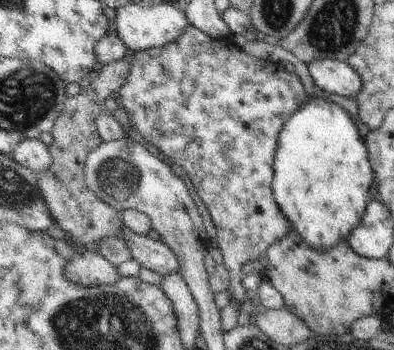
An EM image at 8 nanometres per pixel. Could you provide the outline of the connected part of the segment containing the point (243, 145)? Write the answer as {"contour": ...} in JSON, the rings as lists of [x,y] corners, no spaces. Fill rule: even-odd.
{"contour":[[[189,24],[177,39],[171,40],[171,43],[163,44],[163,47],[152,47],[149,50],[135,52],[129,57],[130,68],[126,77],[126,82],[120,87],[117,92],[116,102],[118,107],[125,110],[127,117],[129,117],[132,127],[139,131],[139,135],[147,142],[149,147],[157,152],[164,153],[166,162],[170,164],[179,165],[185,169],[191,185],[197,193],[197,197],[203,201],[203,205],[207,208],[211,215],[213,225],[217,229],[217,237],[219,248],[222,251],[224,265],[230,277],[229,303],[219,311],[221,317],[221,329],[228,331],[238,325],[238,316],[240,314],[241,305],[247,299],[247,291],[242,284],[244,274],[242,267],[245,263],[250,263],[255,259],[259,259],[271,247],[271,244],[283,239],[291,229],[291,222],[283,215],[279,209],[279,205],[275,201],[272,190],[272,177],[274,174],[274,155],[277,149],[280,131],[283,129],[287,120],[296,113],[296,111],[308,102],[308,96],[305,94],[305,88],[301,84],[299,76],[295,73],[290,73],[285,70],[282,62],[274,62],[271,59],[261,58],[248,55],[241,50],[234,42],[234,38],[213,39],[210,35],[199,31],[195,26]]]}

